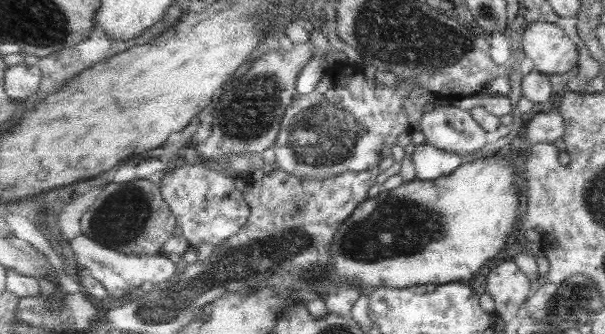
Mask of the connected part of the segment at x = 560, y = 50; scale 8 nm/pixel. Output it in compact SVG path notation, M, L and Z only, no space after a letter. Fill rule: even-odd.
M531 23L524 34L521 49L534 63L535 71L557 75L571 71L580 62L580 48L559 25Z

